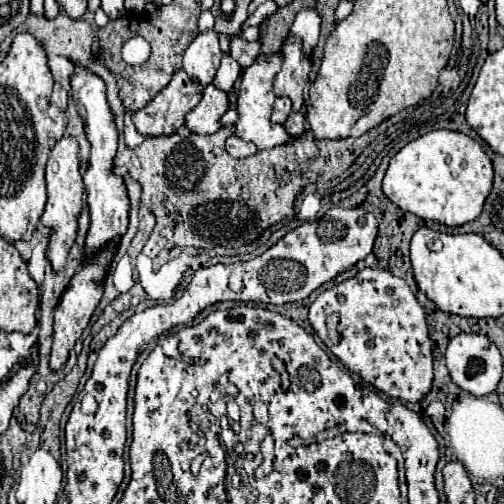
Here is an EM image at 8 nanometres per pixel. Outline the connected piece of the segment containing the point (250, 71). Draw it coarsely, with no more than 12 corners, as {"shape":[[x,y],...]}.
{"shape":[[282,57],[246,67],[238,91],[236,135],[258,149],[292,137],[268,119]]}

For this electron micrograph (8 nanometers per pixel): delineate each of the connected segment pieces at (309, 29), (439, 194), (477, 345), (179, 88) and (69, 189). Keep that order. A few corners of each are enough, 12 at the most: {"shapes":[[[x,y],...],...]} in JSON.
{"shapes":[[[316,7],[298,11],[290,37],[302,39],[306,53],[318,43],[320,13]],[[458,131],[402,147],[382,189],[448,227],[474,221],[494,167]],[[456,335],[446,349],[452,381],[476,397],[502,379],[488,337]],[[178,71],[132,121],[144,137],[174,135],[202,99]],[[68,133],[46,165],[48,259],[66,265],[82,209],[78,141]]]}

